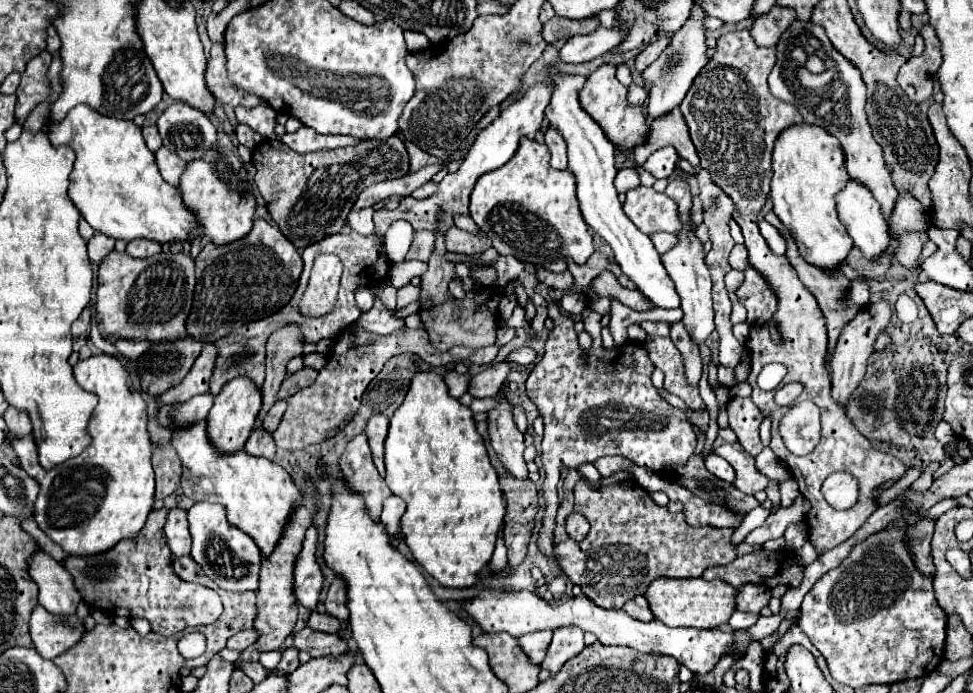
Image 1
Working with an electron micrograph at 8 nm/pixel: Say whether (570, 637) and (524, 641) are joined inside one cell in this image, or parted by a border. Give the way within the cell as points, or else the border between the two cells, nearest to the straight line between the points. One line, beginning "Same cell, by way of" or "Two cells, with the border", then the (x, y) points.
Two cells, with the border (540, 665), (540, 663), (545, 659), (549, 644), (551, 643), (552, 631)

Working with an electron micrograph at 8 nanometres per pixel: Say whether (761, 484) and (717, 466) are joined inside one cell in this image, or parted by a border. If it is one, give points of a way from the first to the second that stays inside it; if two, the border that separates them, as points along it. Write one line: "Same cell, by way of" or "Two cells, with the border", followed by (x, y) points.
Two cells, with the border (714, 453), (725, 458), (725, 460), (729, 462), (729, 464), (731, 464), (731, 466), (733, 467), (733, 470), (735, 470), (736, 478), (733, 483)

